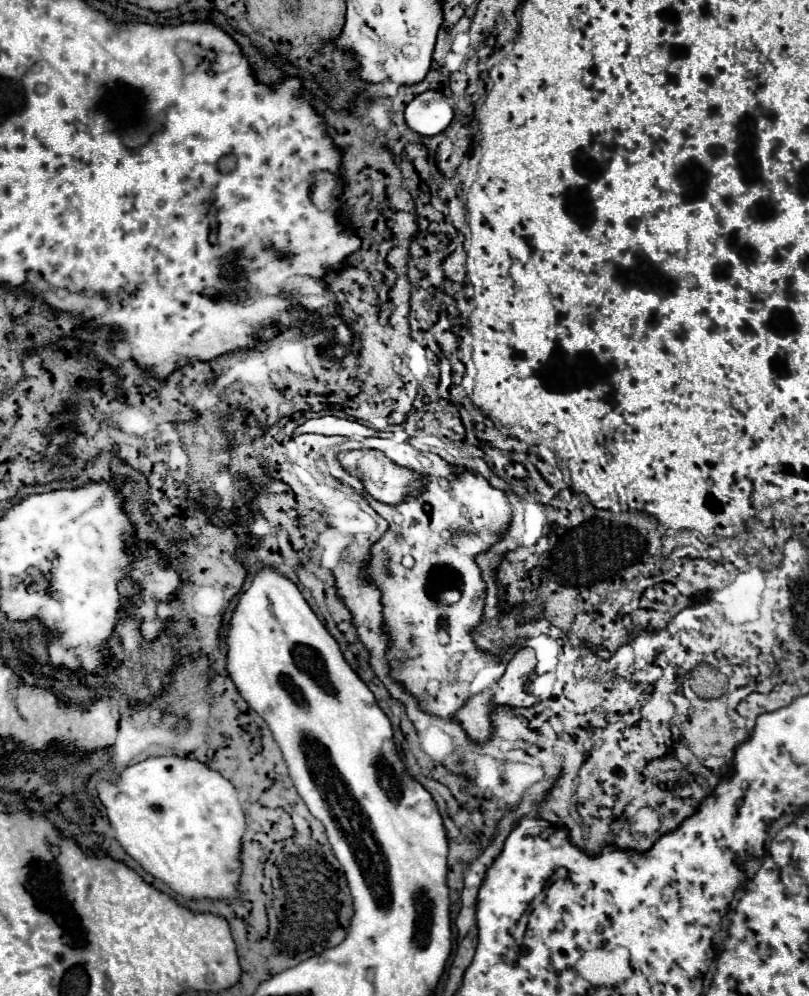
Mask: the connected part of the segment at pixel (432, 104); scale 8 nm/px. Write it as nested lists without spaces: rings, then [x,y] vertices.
[[[428,90],[424,94],[414,96],[414,100],[406,106],[406,124],[418,132],[420,136],[436,136],[450,124],[454,110],[448,98],[440,92]]]

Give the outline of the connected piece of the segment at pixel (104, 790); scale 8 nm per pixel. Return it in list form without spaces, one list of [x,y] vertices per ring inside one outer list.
[[[152,756],[124,768],[112,780],[98,780],[96,792],[98,800],[106,808],[106,816],[116,832],[116,840],[146,872],[166,882],[184,898],[230,900],[238,896],[238,854],[246,820],[234,786],[216,770],[190,756]]]

